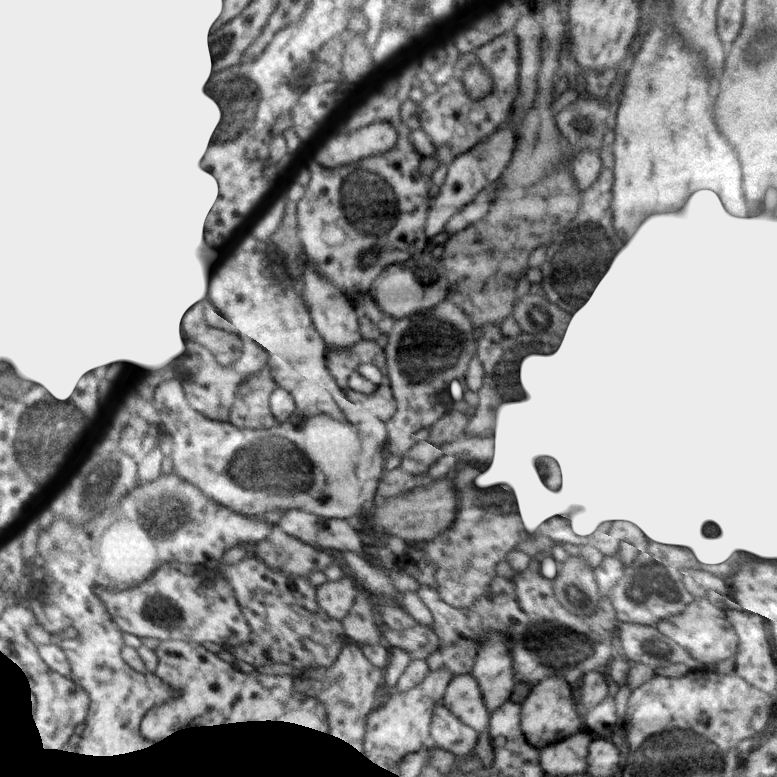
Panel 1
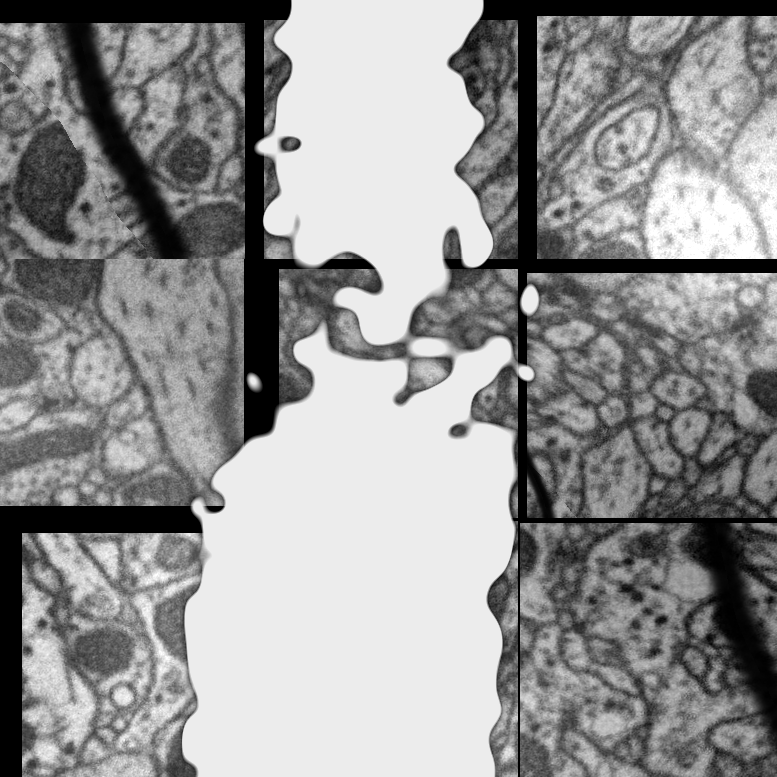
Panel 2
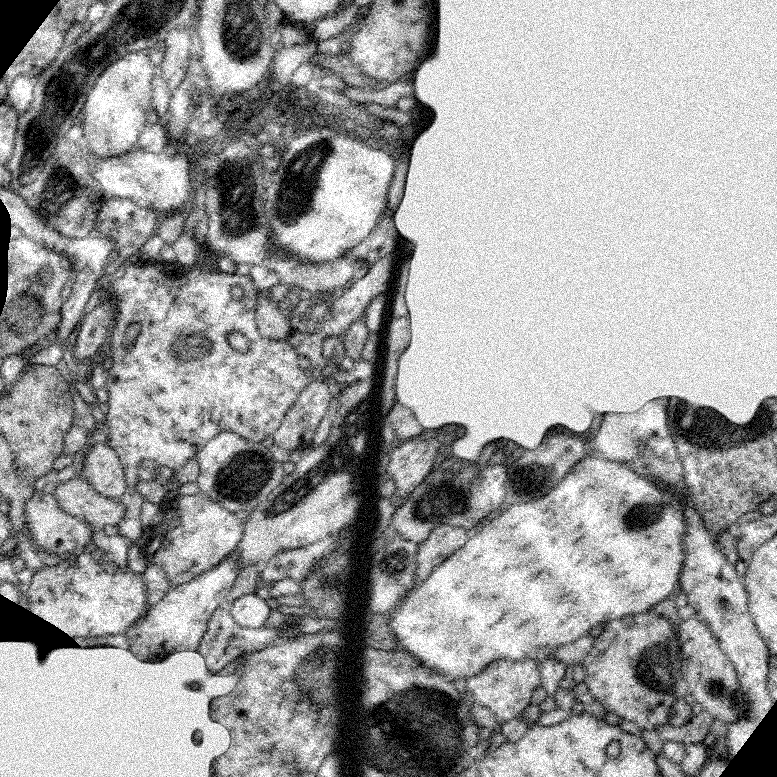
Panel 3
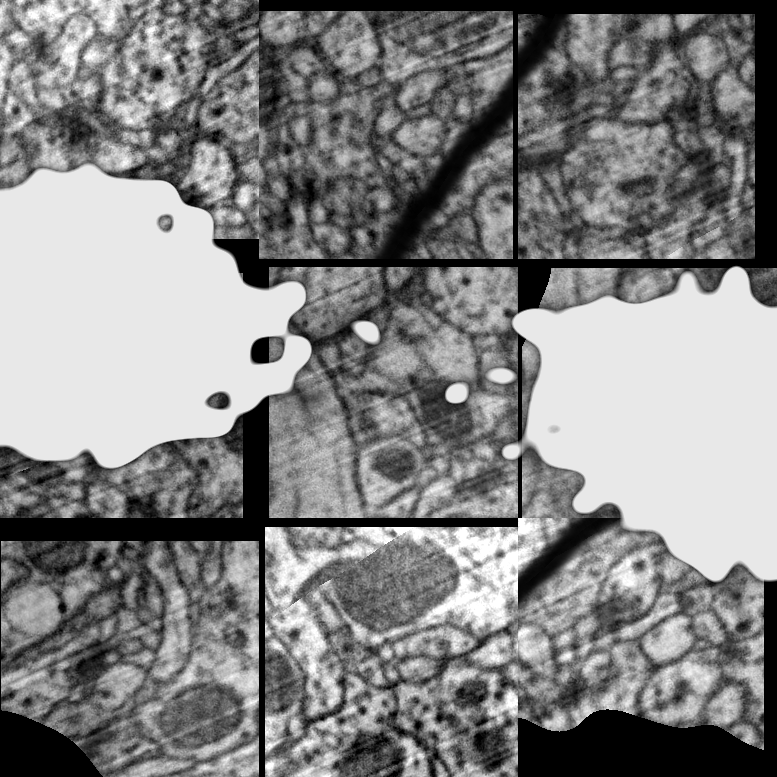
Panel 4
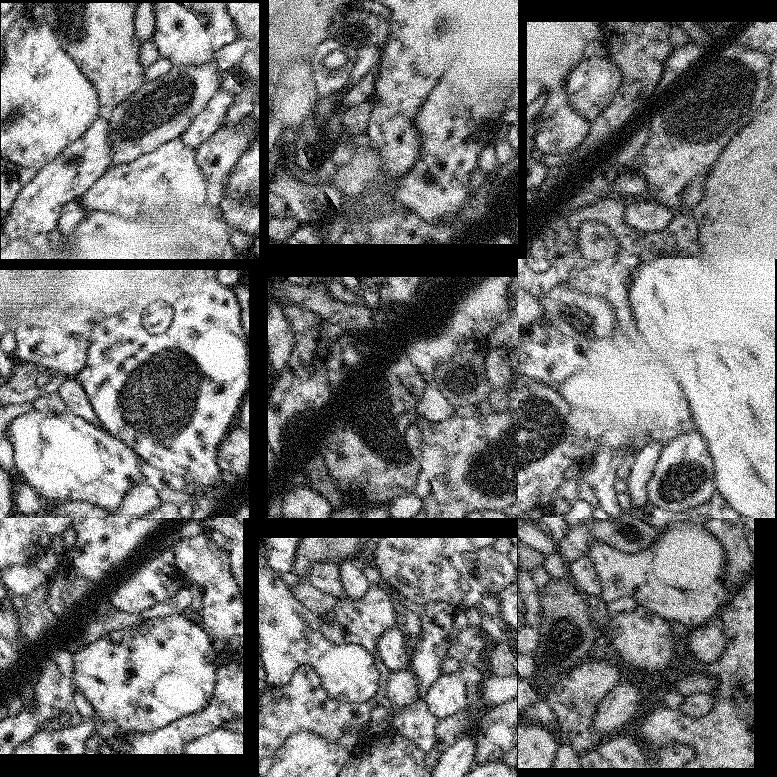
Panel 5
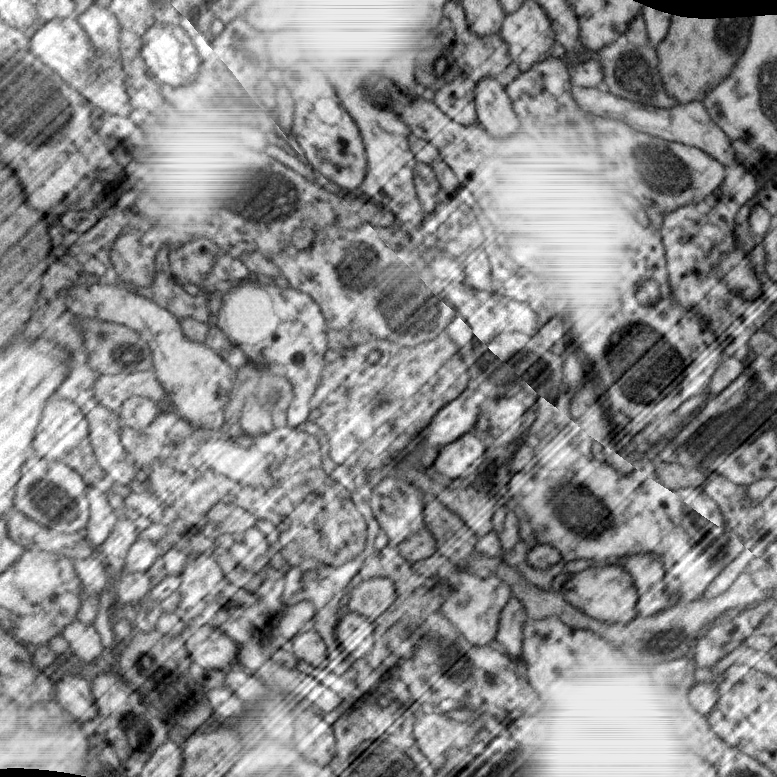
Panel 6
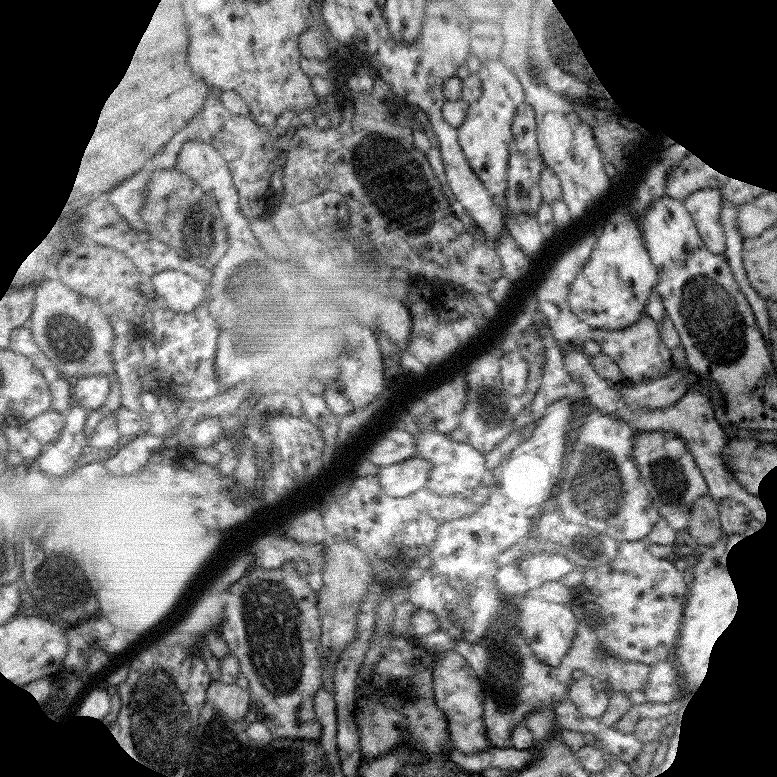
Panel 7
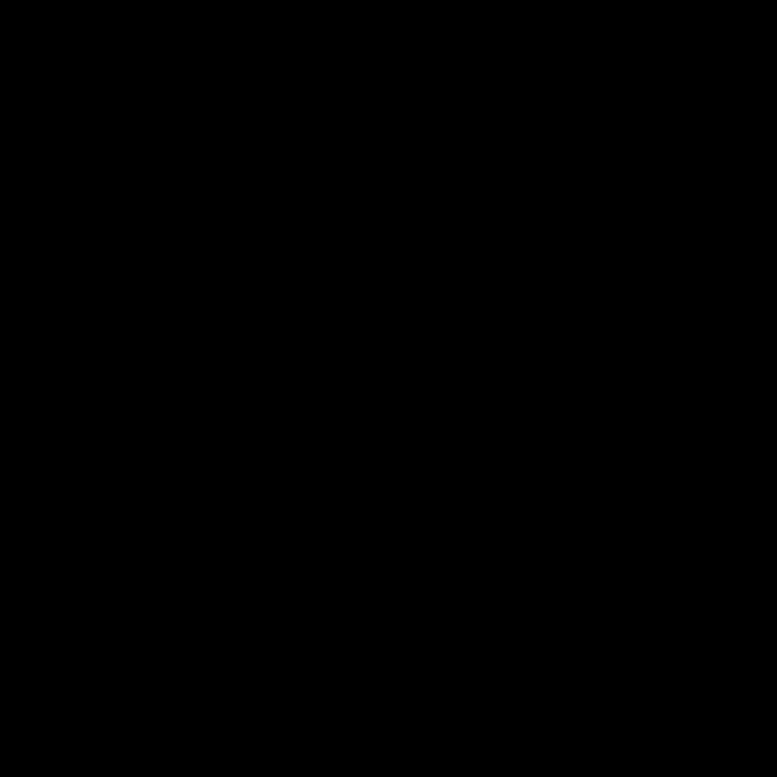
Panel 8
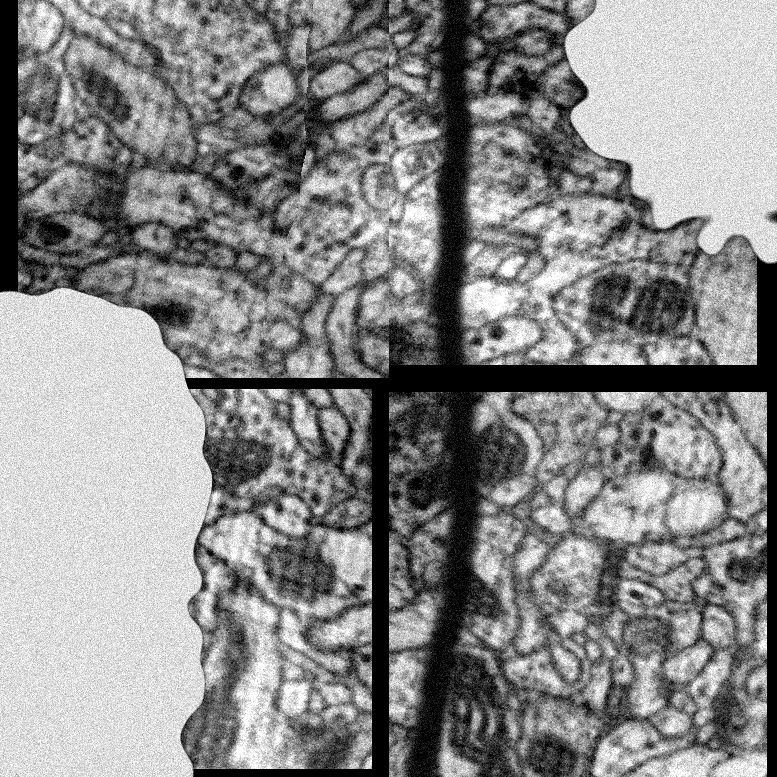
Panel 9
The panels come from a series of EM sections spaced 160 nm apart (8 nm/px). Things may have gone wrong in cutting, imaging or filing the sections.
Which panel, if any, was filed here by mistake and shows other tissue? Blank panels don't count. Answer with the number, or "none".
3

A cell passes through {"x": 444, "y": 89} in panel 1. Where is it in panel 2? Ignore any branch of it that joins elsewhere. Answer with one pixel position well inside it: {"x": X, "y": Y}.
{"x": 545, "y": 44}

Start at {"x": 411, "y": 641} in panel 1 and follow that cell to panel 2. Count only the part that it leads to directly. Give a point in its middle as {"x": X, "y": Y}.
{"x": 675, "y": 391}

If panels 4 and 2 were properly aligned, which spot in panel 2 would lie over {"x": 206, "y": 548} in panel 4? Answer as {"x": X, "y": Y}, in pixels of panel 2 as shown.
{"x": 509, "y": 771}

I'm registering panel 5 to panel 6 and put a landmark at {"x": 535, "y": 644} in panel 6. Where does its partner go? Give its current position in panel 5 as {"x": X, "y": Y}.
{"x": 203, "y": 638}

